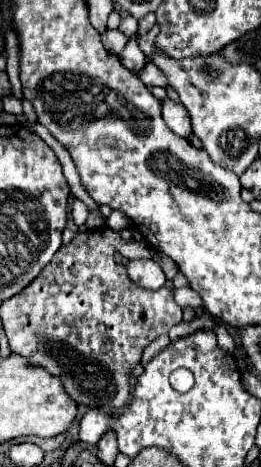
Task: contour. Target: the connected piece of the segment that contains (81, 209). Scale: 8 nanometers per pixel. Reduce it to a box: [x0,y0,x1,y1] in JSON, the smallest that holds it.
[72,200,88,226]

